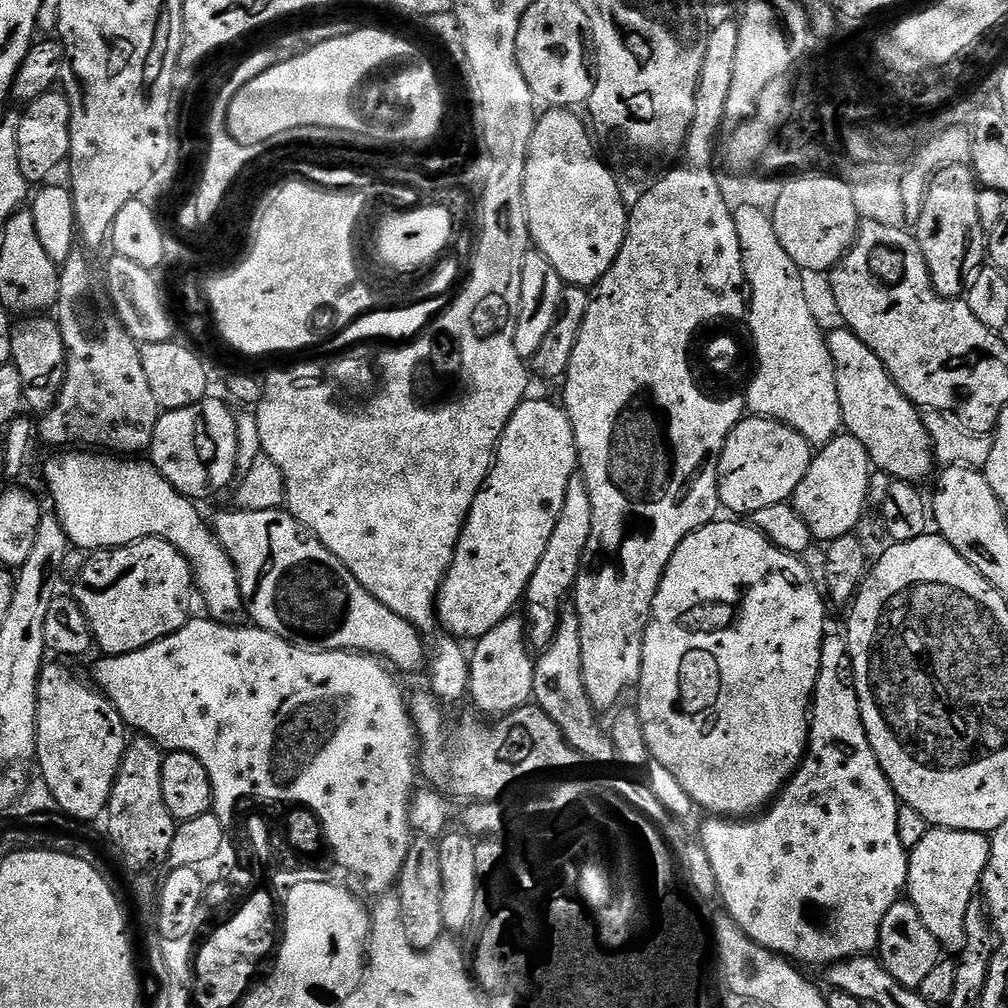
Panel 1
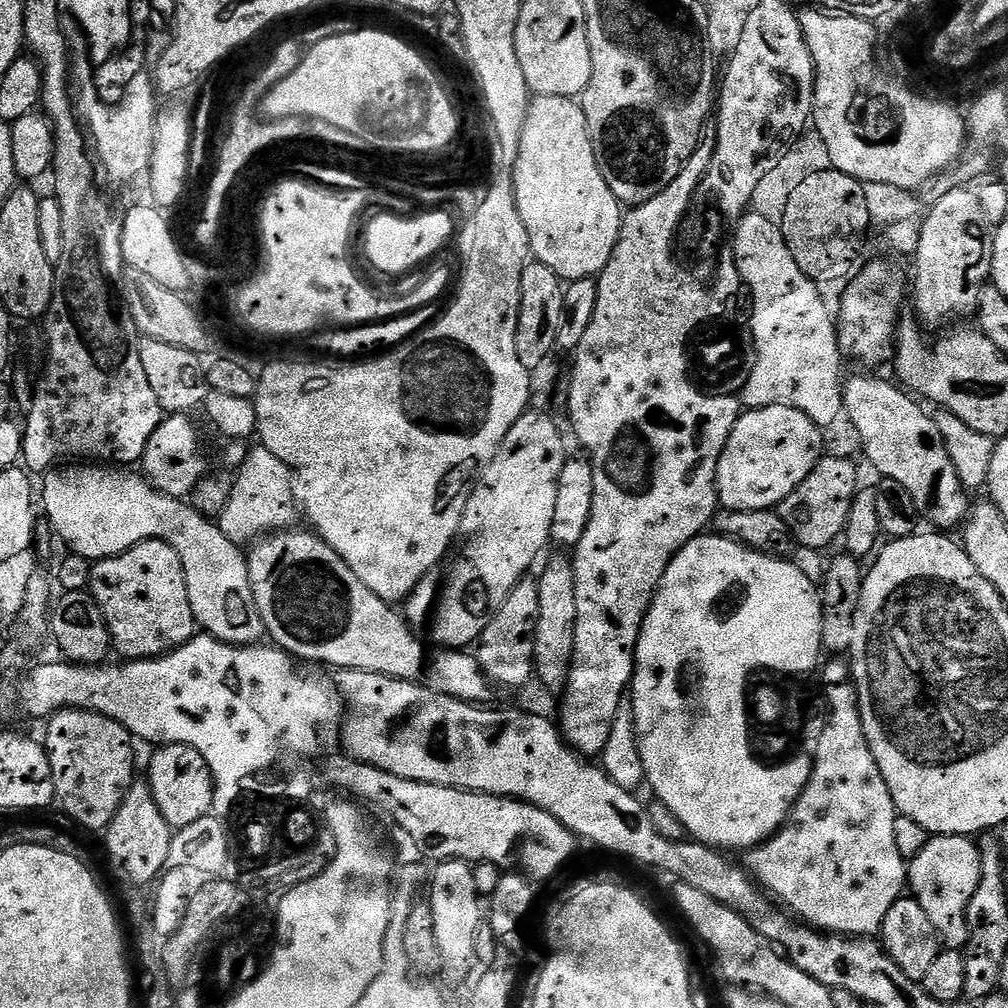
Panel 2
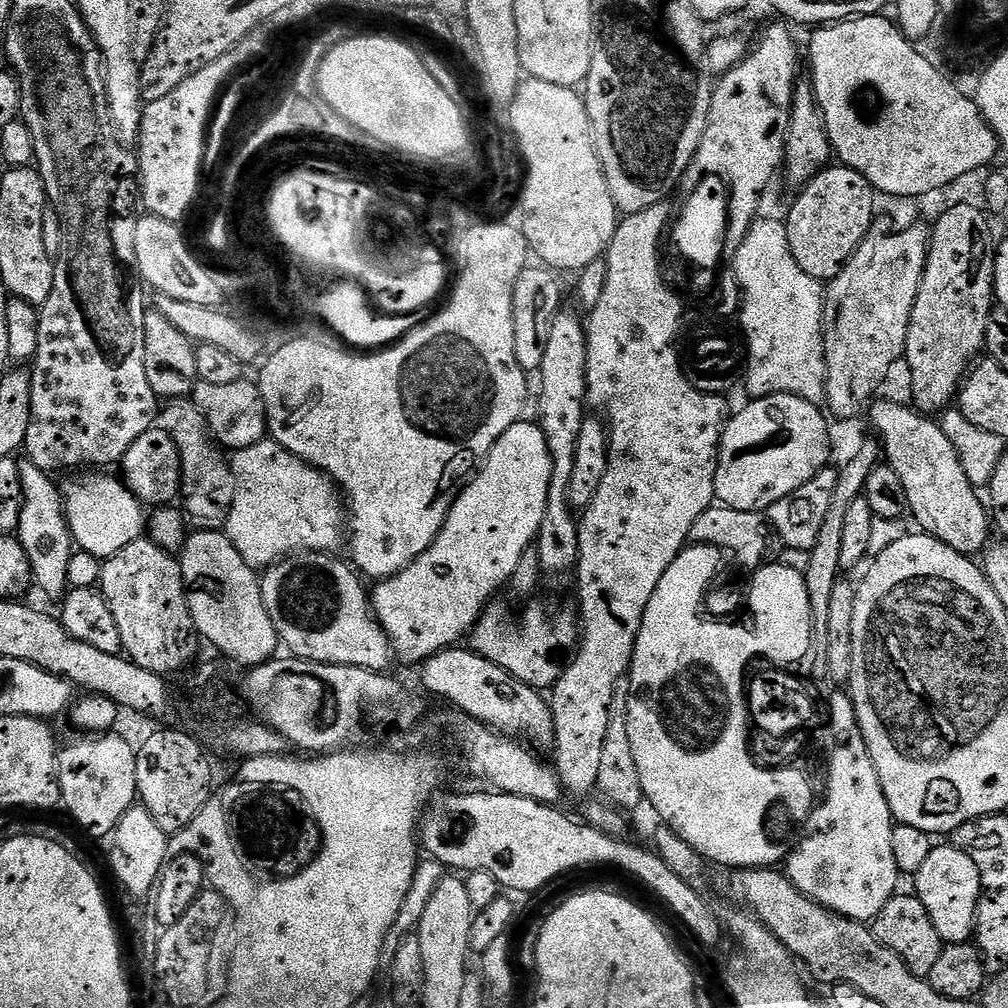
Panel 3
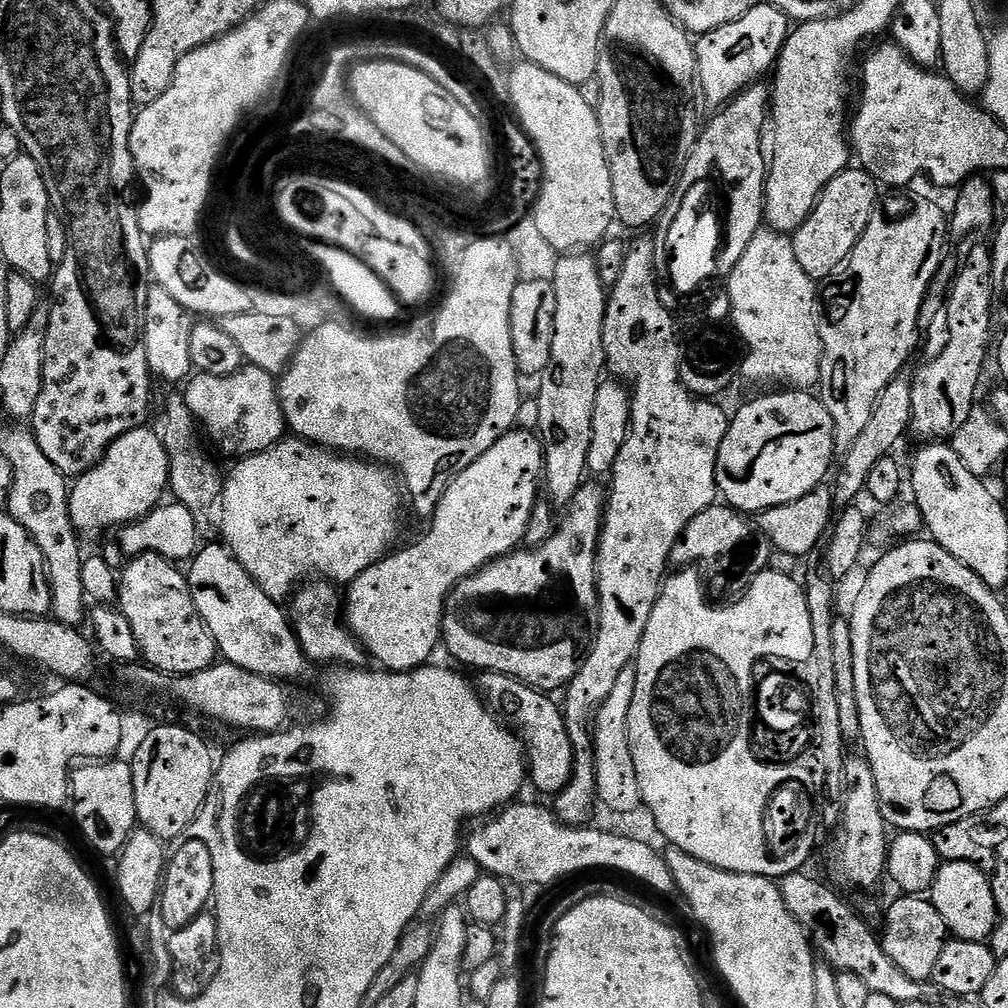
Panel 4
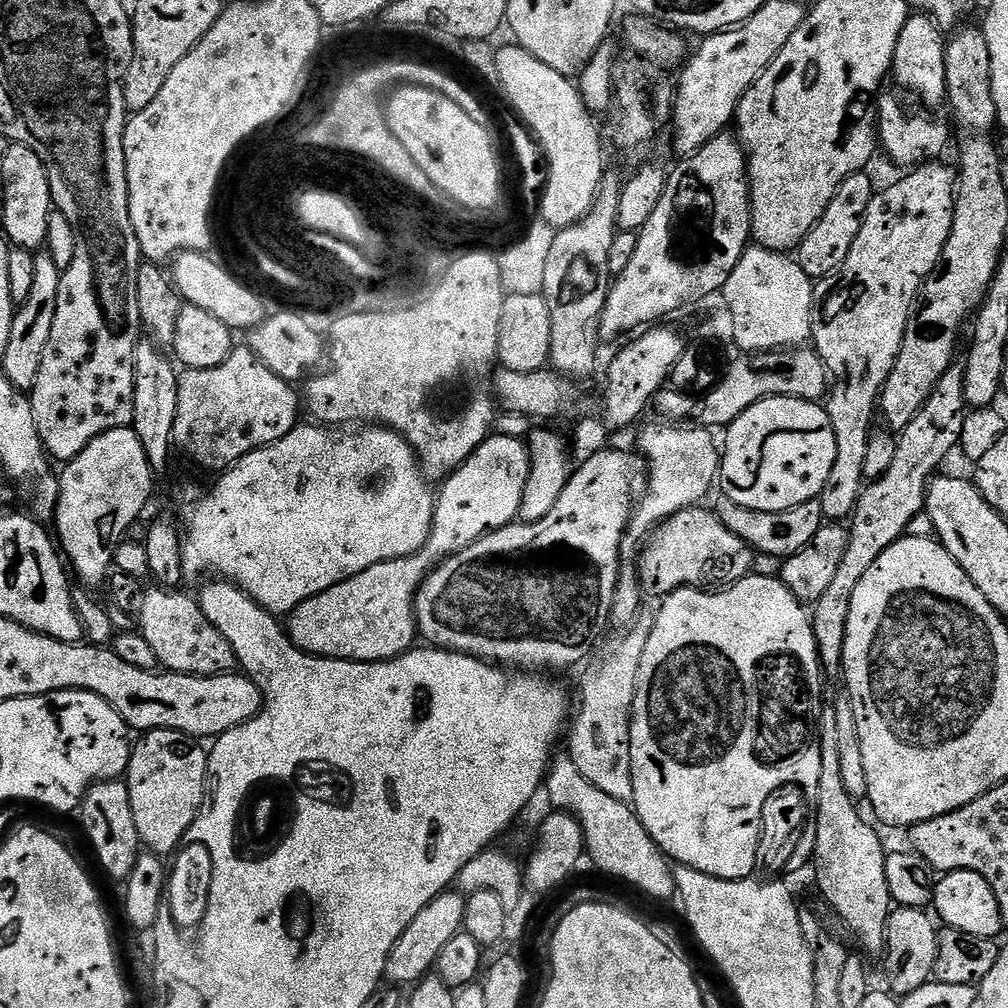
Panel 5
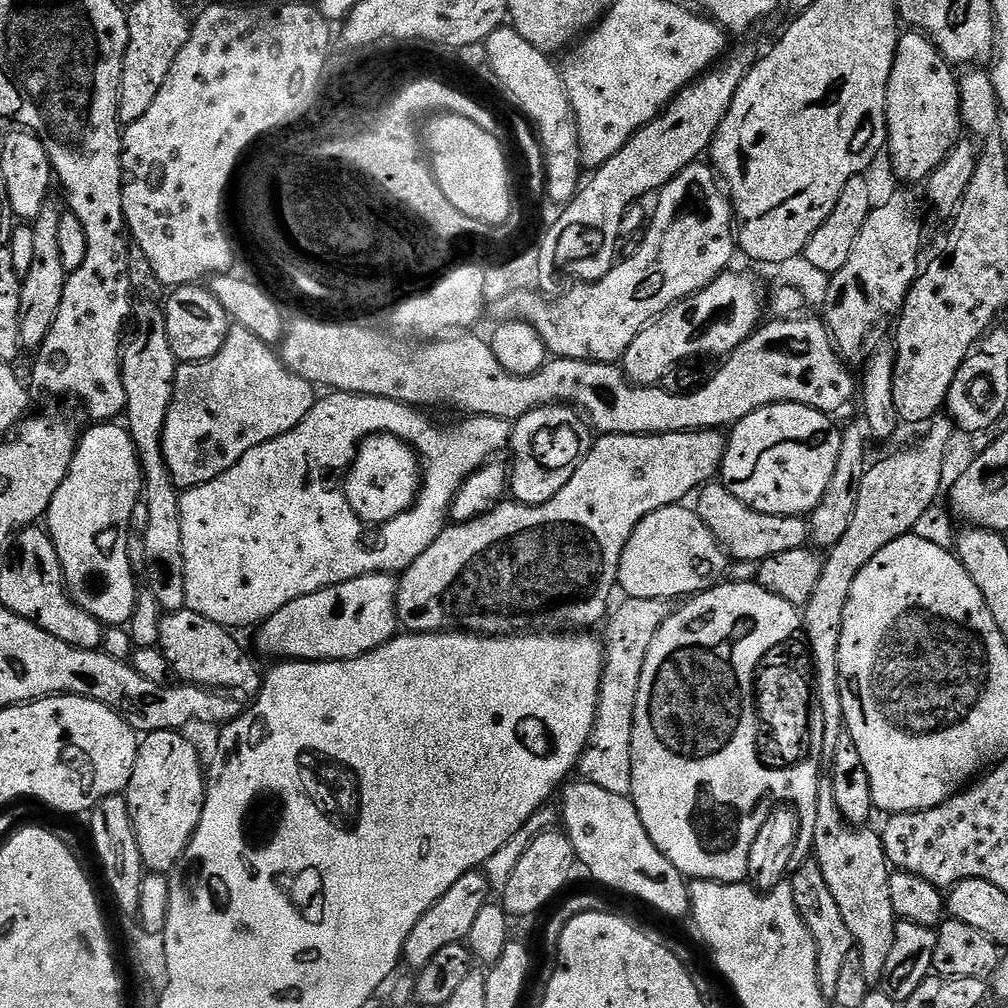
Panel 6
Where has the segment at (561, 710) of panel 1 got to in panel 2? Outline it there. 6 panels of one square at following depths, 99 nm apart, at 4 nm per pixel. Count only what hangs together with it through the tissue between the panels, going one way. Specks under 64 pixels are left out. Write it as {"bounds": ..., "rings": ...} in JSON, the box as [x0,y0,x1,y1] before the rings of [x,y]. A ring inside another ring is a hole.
{"bounds":[534,556,578,693],"rings":[[[556,556],[538,576],[538,630],[534,634],[534,676],[548,692],[563,693],[568,687],[568,675],[572,669],[574,634],[578,618],[578,602],[574,586],[574,570],[569,557]]]}

